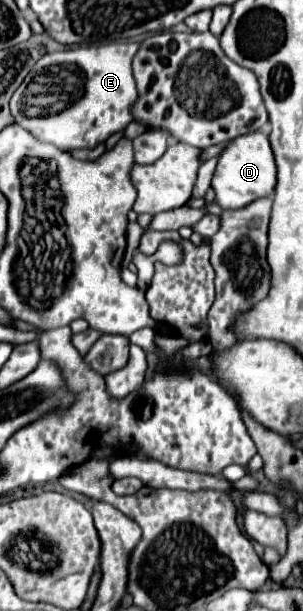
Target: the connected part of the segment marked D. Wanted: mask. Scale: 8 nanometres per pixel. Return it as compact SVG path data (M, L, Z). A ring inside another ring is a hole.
M253 131L231 139L221 151L211 179L211 189L215 191L217 205L221 205L223 209L239 209L263 195L271 197L275 191L275 179L277 167L273 151L269 147L269 135L265 131Z

